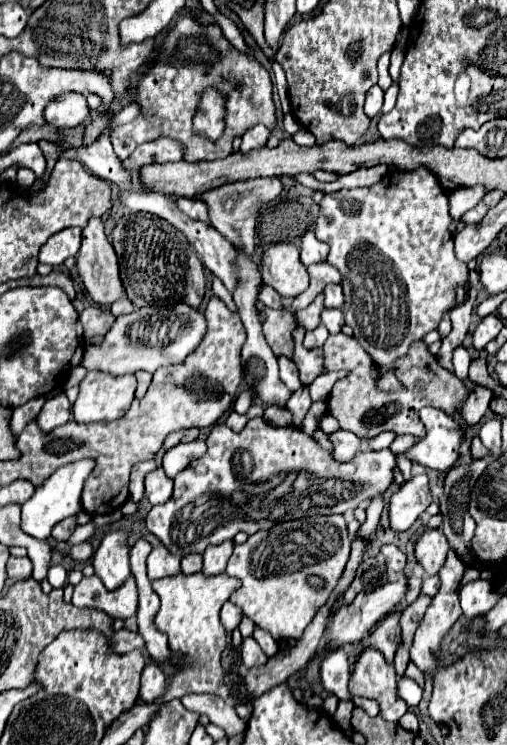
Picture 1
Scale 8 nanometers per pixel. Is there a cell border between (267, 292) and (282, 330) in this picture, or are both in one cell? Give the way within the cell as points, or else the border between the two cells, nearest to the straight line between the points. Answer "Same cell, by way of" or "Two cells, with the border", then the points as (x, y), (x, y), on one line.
Two cells, with the border (258, 297), (269, 308), (275, 310), (284, 310), (287, 307)

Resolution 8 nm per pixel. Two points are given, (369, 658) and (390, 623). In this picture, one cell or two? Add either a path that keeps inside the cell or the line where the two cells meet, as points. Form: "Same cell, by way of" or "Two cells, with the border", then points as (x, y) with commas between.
Two cells, with the border (352, 665), (355, 663), (357, 656), (367, 648), (379, 649), (384, 654), (388, 663), (394, 662)

